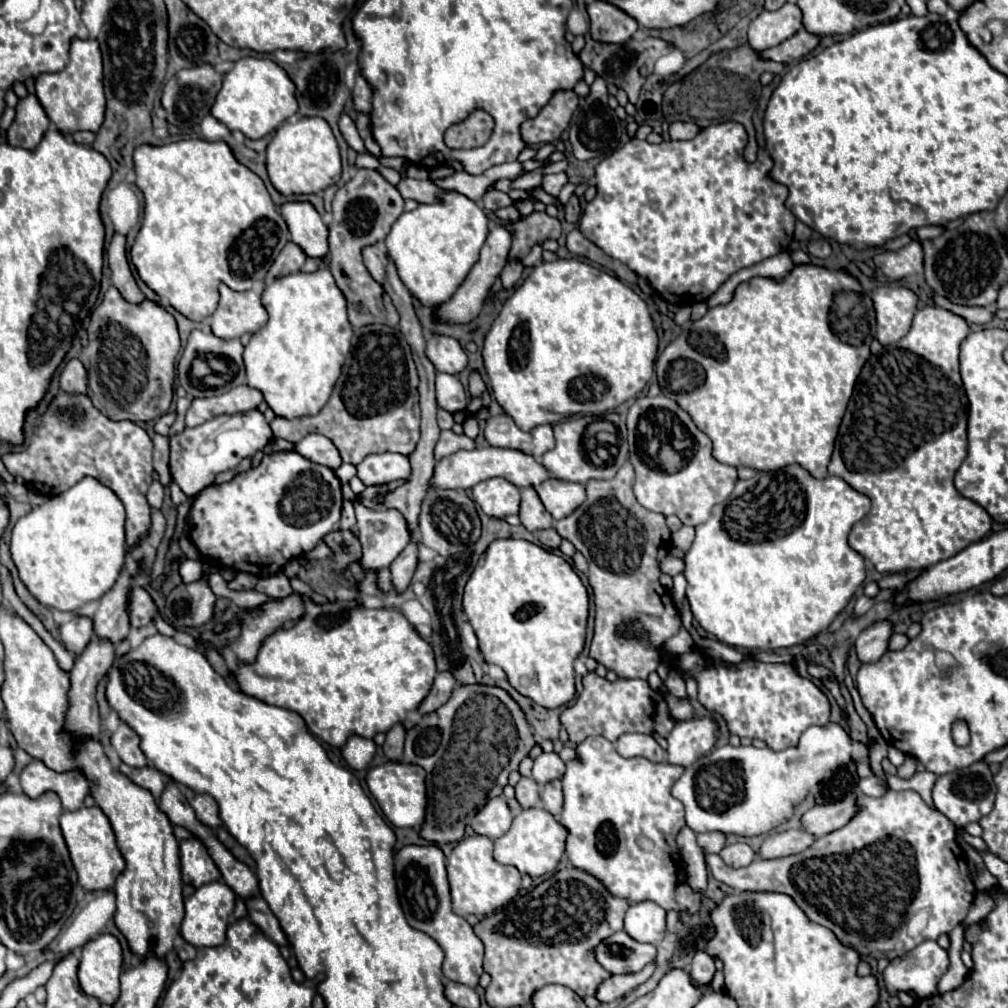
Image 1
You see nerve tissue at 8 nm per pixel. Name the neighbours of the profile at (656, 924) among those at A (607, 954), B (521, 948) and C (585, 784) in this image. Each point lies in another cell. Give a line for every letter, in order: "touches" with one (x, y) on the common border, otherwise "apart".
A: touches (637, 940)
B: touches (624, 916)
C: touches (653, 902)

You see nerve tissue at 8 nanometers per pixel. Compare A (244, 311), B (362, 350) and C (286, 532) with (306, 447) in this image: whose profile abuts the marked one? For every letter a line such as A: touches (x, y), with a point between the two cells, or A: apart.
A: apart
B: touches (327, 438)
C: touches (313, 460)

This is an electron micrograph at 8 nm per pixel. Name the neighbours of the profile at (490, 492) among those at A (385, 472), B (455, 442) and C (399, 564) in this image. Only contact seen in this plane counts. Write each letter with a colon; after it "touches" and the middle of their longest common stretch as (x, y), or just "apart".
A: apart
B: apart
C: apart

